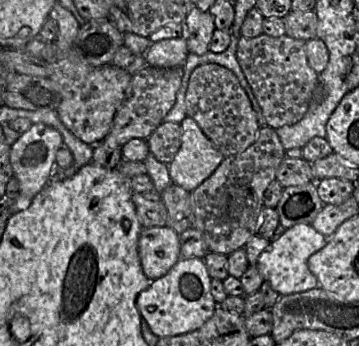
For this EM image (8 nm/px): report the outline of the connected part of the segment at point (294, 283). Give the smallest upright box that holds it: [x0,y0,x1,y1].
[256,225,328,295]

